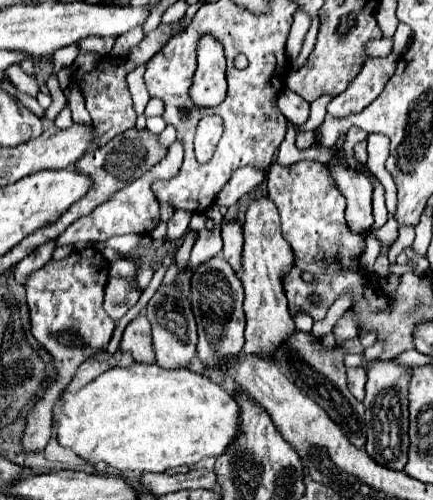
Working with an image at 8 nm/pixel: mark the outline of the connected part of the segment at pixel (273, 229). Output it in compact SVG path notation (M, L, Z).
M257 197L249 209L247 219L243 225L243 267L245 273L241 277L245 287L245 315L247 315L247 329L245 329L245 347L243 353L269 353L275 345L283 343L295 325L289 315L287 297L283 291L283 275L293 269L293 251L289 243L281 235L279 211L271 203L269 197Z

